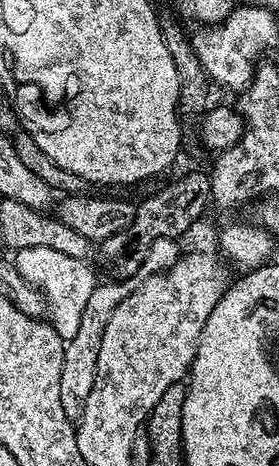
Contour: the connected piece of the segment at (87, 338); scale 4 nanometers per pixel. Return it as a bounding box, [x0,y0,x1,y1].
[61,276,140,420]

